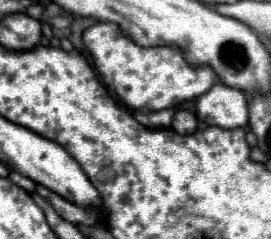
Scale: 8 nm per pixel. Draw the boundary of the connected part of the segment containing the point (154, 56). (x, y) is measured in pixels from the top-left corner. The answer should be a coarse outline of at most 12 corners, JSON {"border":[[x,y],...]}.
{"border":[[114,23],[82,43],[132,111],[174,109],[218,79],[180,49],[138,47]]}

